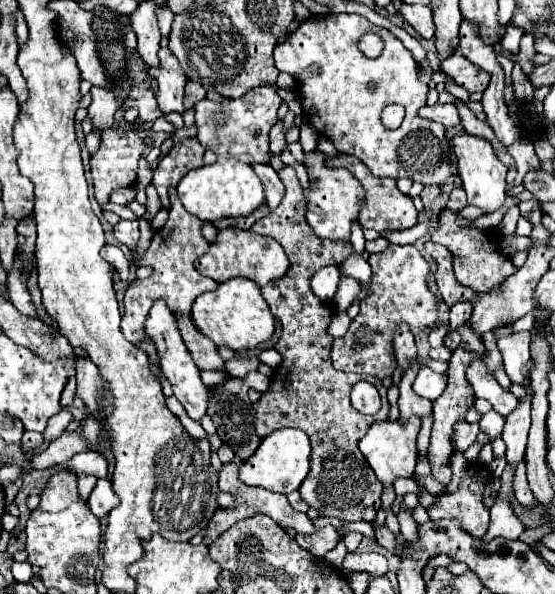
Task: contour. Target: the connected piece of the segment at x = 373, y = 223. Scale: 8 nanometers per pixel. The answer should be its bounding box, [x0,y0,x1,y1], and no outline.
[326,154,416,232]

